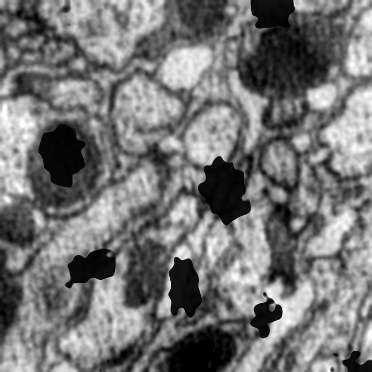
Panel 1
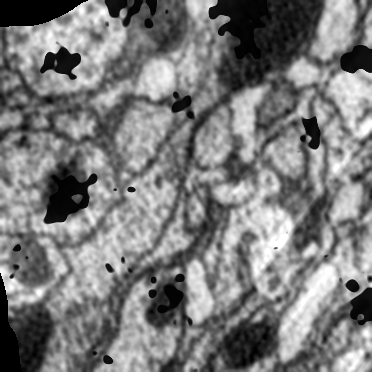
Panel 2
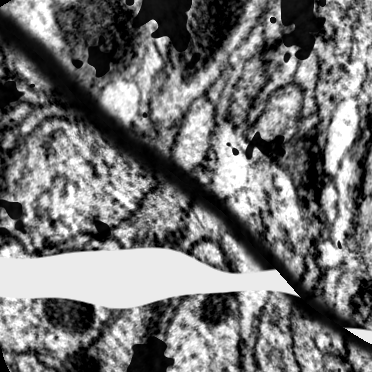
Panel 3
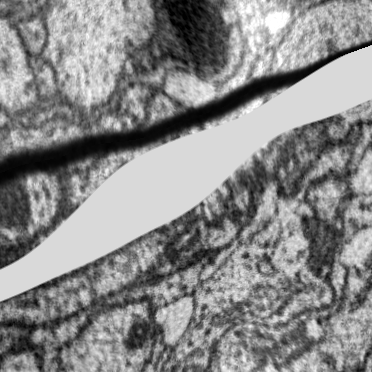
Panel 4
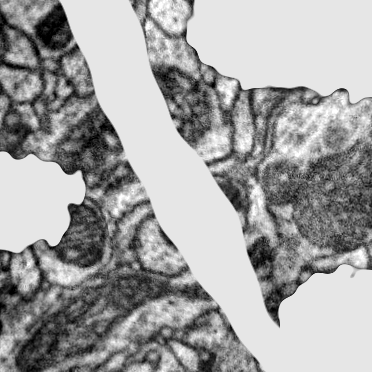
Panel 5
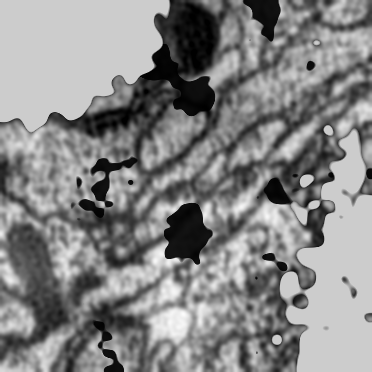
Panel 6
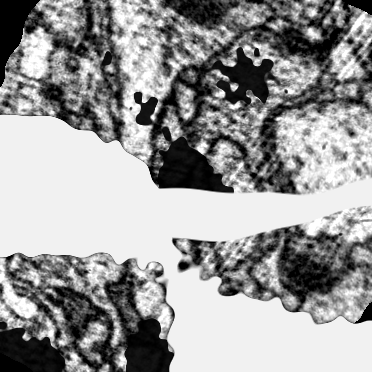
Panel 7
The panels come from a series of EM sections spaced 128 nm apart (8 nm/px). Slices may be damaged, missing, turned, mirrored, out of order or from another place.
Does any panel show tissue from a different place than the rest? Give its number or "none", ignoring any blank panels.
5

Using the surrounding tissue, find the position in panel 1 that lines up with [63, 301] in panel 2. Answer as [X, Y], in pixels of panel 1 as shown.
[41, 271]

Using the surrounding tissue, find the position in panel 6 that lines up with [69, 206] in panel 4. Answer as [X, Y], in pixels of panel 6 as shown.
[87, 247]

